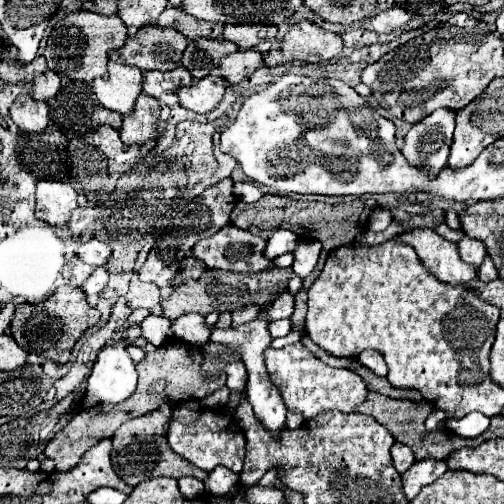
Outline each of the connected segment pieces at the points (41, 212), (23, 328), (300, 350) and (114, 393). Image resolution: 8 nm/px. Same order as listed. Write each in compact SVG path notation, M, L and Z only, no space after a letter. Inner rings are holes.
M40 180L36 184L36 218L52 226L66 226L70 210L78 206L76 190L66 182Z
M60 286L42 304L16 306L16 312L14 312L14 318L10 324L10 332L16 340L16 344L20 344L20 348L24 348L26 352L40 354L56 364L66 364L74 342L98 320L100 320L100 312L86 302L86 294L80 288Z
M300 342L284 346L280 350L266 348L266 368L270 372L272 382L278 386L286 408L300 412L306 420L318 416L320 412L332 410L332 408L340 412L352 412L358 404L366 400L366 394L368 394L366 384L358 374L346 368L326 366Z
M126 322L120 328L126 340L102 348L102 352L98 354L98 358L96 358L96 362L92 366L92 374L88 378L88 390L86 390L84 400L82 400L82 404L84 404L86 410L92 408L92 406L96 406L96 404L118 404L118 402L124 402L136 390L138 372L136 372L136 364L126 354L126 349L133 345L130 342L140 337L141 330L139 324L128 324ZM131 326L137 326L137 328L128 328Z

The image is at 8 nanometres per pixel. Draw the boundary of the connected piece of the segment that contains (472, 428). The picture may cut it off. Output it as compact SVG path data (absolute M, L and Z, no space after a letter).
M470 412L468 416L464 416L460 420L456 420L456 418L446 420L446 426L462 438L476 438L484 433L490 425L490 420L485 419L490 418L480 412Z

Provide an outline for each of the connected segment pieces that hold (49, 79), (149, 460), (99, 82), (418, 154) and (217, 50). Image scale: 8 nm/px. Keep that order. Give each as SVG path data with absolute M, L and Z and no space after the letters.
M46 70L44 74L40 74L40 76L34 78L32 98L36 98L36 100L48 100L48 98L56 96L58 90L60 90L60 78L58 78L58 74Z
M162 404L158 410L134 418L126 424L122 424L114 438L112 438L112 466L114 472L130 486L140 484L142 480L148 478L158 478L158 476L170 476L170 478L184 478L184 476L194 476L198 480L204 480L208 474L200 468L196 468L194 464L188 464L182 456L178 456L176 452L172 452L172 448L168 446L166 440L166 432L168 432L168 424L172 418L172 406L170 404Z
M110 60L108 78L96 78L92 82L92 90L104 108L120 114L132 114L134 102L142 92L142 72L136 66Z
M436 110L418 124L404 138L402 154L412 166L428 168L428 176L434 178L448 160L454 133L454 112Z
M216 38L188 40L188 48L182 54L182 66L194 78L202 78L202 76L208 76L212 70L216 70L224 56L236 50L238 46L228 40L216 40Z

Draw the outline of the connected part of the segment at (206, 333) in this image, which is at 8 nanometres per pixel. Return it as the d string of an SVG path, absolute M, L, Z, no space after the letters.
M188 314L188 316L180 316L172 322L172 332L182 342L192 344L192 346L200 346L200 344L206 344L210 340L212 326L206 326L204 316Z

